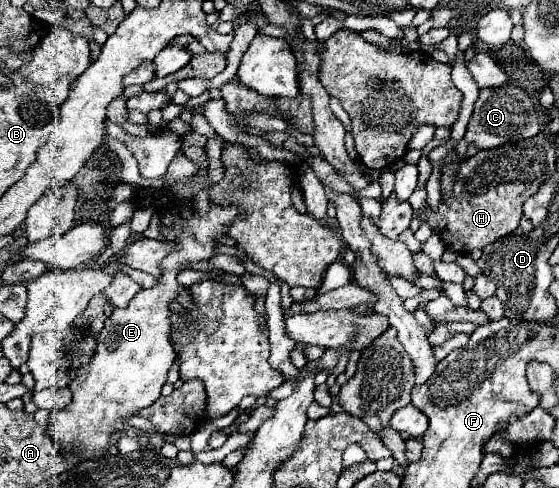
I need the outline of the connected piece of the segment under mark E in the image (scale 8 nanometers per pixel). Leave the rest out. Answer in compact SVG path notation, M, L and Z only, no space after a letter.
M211 206L207 216L193 212L187 218L181 218L179 226L183 234L177 238L181 250L169 254L161 262L163 276L159 278L157 286L137 292L127 308L115 308L111 318L105 320L105 328L97 338L97 348L91 362L81 366L69 384L73 394L71 404L59 412L50 412L51 424L47 427L47 434L58 446L83 460L99 460L107 456L111 446L109 442L115 432L121 432L123 436L133 432L125 420L135 416L137 410L151 406L161 396L161 386L167 380L167 370L175 360L175 352L169 340L171 310L167 308L169 302L177 298L177 290L181 288L175 276L179 270L183 270L185 262L209 260L215 254L215 238L227 234L229 222L235 218L237 208L233 206Z

